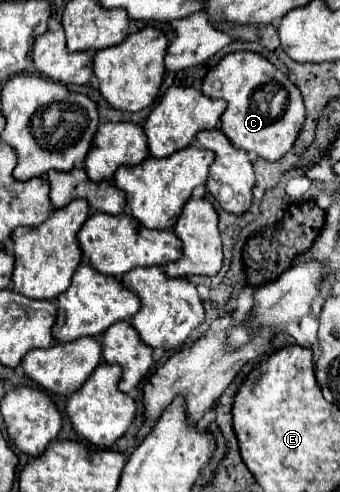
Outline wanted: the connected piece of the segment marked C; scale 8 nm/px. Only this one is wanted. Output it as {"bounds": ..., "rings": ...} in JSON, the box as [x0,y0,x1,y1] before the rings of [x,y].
{"bounds":[202,51,304,161],"rings":[[[252,51],[228,53],[206,73],[202,93],[228,103],[220,119],[220,131],[236,149],[254,151],[268,161],[276,161],[292,149],[304,121],[304,101],[300,89],[262,55]]]}

